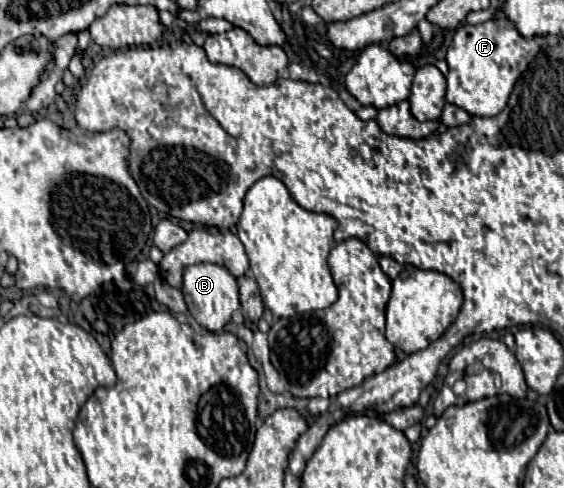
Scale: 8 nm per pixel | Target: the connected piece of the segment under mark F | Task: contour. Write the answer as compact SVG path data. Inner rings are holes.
M500 16L482 24L462 24L456 28L452 44L446 52L448 62L448 90L446 100L464 108L472 116L496 116L506 106L508 96L520 78L520 74L528 68L528 64L536 58L536 54L546 48L546 36L524 38L516 26Z

